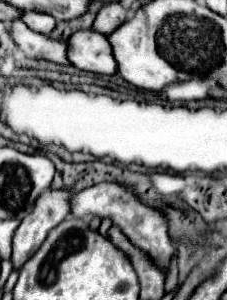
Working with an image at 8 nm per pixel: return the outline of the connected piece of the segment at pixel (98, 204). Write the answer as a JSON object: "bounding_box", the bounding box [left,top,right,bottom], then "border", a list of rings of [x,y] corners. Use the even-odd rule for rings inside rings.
{"bounding_box":[71,182,173,270],"border":[[[101,182],[101,184],[95,184],[91,188],[85,188],[73,196],[71,216],[77,216],[77,218],[83,218],[83,216],[87,216],[87,218],[91,218],[91,216],[111,218],[113,224],[123,228],[123,232],[129,236],[129,240],[133,240],[133,244],[137,244],[137,246],[141,246],[141,250],[149,252],[159,262],[159,266],[165,270],[165,264],[173,252],[169,232],[167,232],[169,230],[167,216],[161,210],[145,204],[133,186],[119,184],[119,182]]]}

